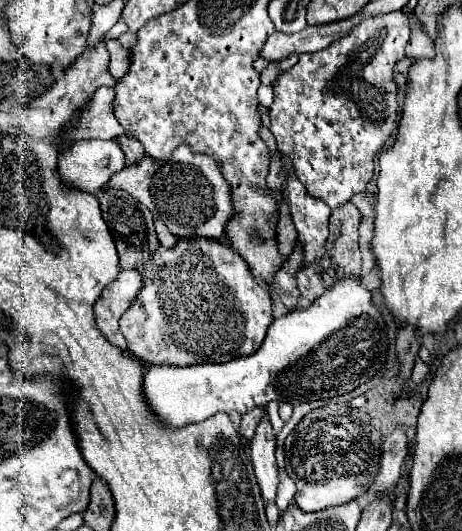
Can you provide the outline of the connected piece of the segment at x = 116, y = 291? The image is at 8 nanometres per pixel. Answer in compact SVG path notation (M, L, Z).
M121 270L117 280L103 290L103 296L93 306L97 328L103 332L103 336L117 348L127 352L125 338L119 330L119 318L129 308L131 300L137 298L139 290L143 288L143 276L135 270Z

